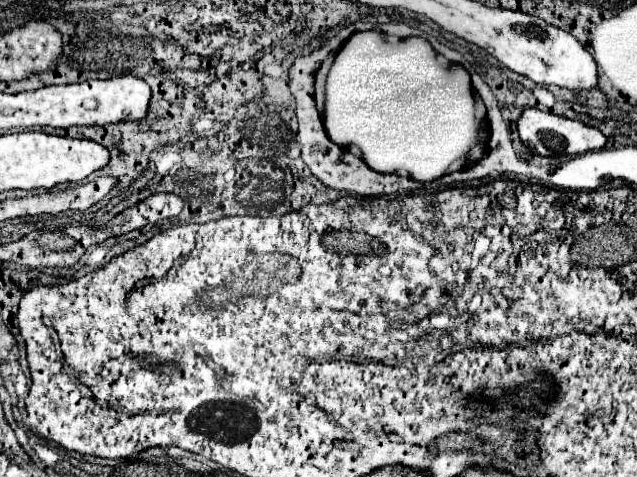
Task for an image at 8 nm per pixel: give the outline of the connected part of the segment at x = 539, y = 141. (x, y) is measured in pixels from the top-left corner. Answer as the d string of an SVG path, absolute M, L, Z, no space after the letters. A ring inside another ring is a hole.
M524 108L524 112L520 114L518 122L518 134L520 140L536 154L540 156L580 156L592 150L600 150L606 144L606 136L592 126L586 126L578 120L570 120L564 116L556 116L550 112L542 112L538 108Z

